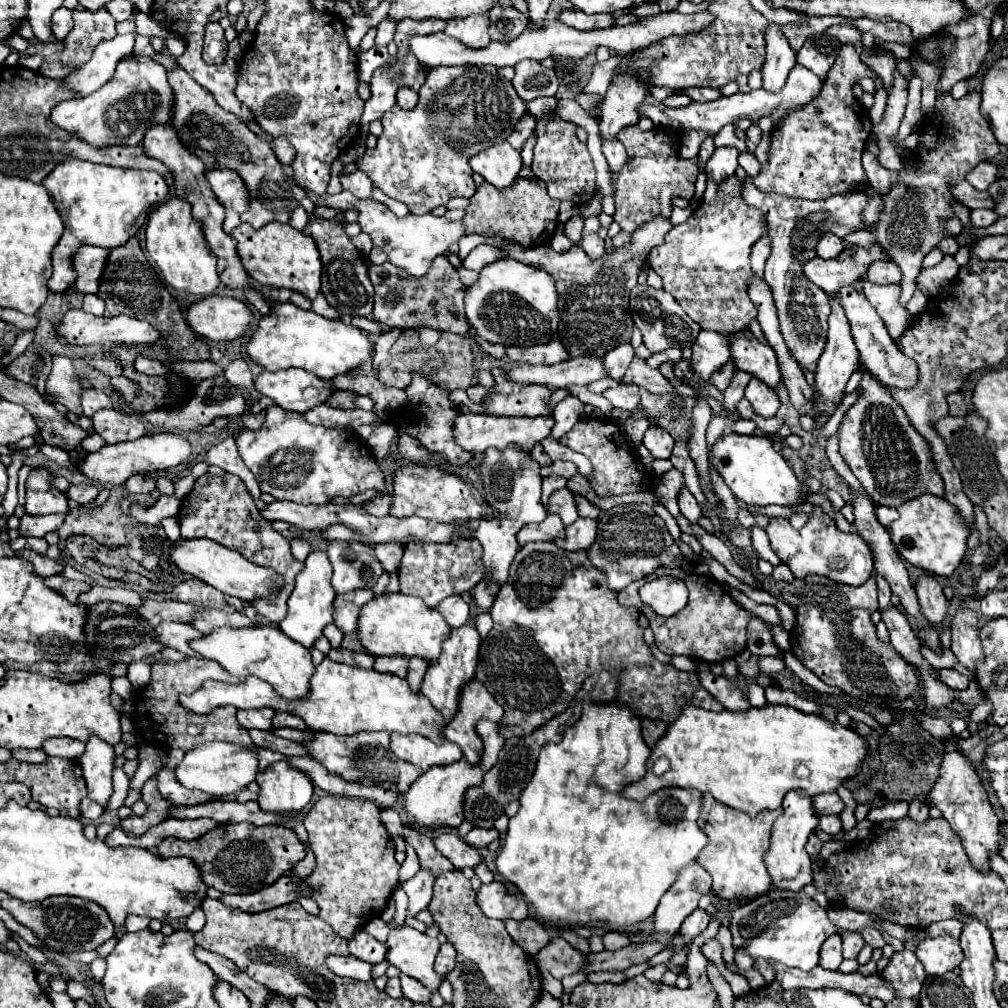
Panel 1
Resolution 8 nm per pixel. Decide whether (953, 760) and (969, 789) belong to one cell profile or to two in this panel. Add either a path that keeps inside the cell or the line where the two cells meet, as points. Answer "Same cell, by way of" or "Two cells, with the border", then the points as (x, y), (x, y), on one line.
Same cell, by way of (964, 775)

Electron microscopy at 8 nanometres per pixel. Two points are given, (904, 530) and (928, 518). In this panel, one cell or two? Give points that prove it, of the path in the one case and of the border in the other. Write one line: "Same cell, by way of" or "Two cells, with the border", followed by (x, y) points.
Same cell, by way of (916, 524)

